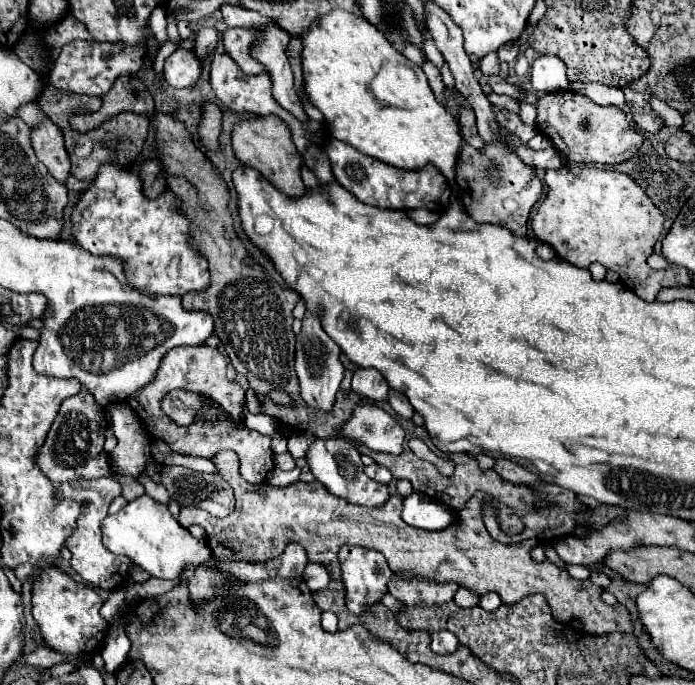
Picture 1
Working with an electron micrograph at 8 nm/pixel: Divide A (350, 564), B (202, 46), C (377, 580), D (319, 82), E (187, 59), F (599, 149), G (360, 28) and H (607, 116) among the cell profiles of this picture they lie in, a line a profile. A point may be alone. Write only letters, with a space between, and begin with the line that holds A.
A C
B
D G
E
F H

